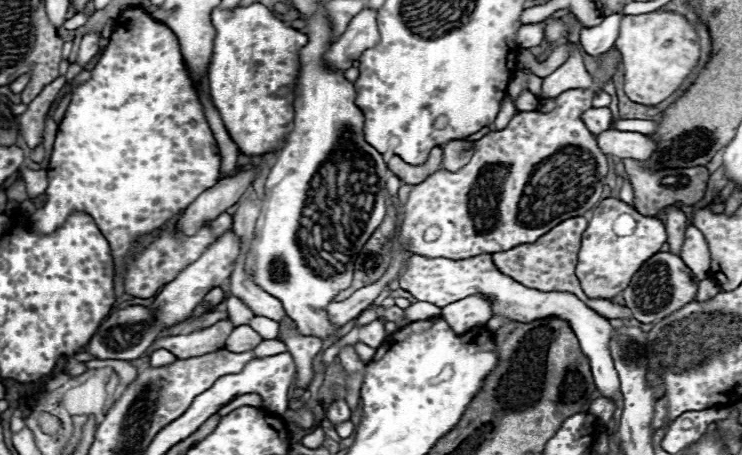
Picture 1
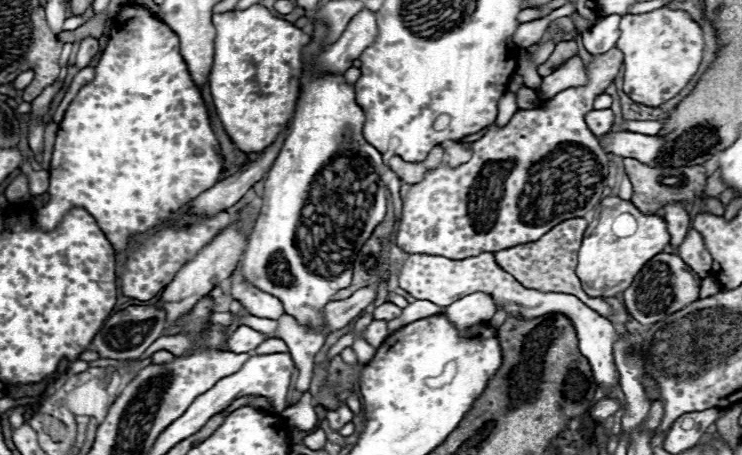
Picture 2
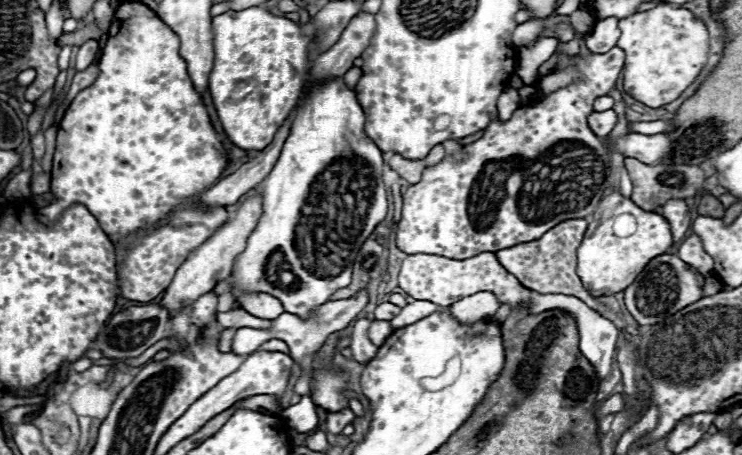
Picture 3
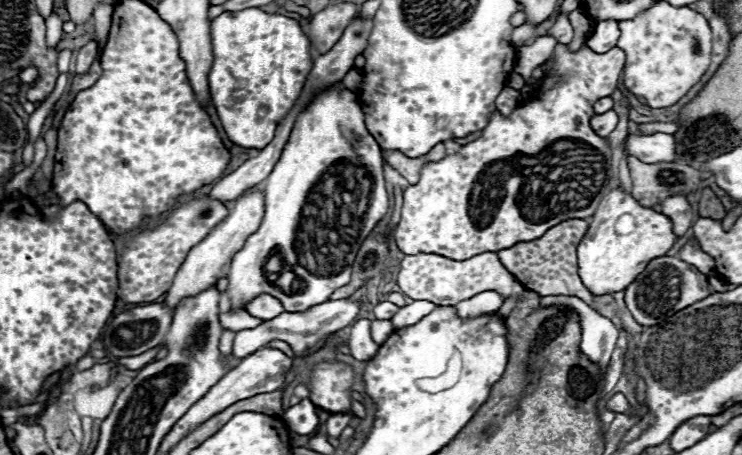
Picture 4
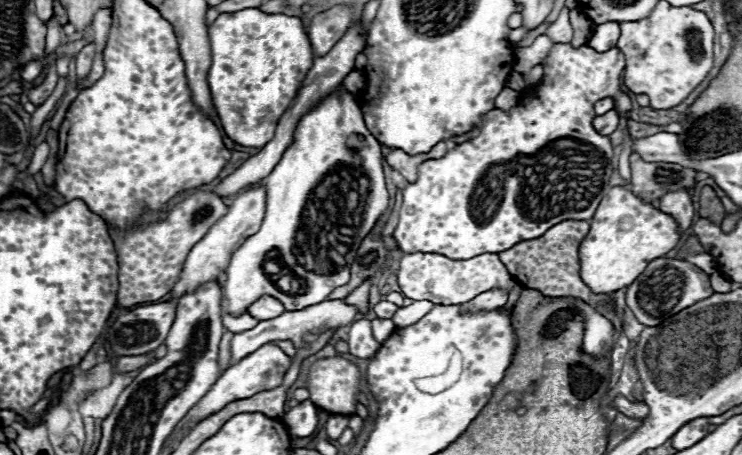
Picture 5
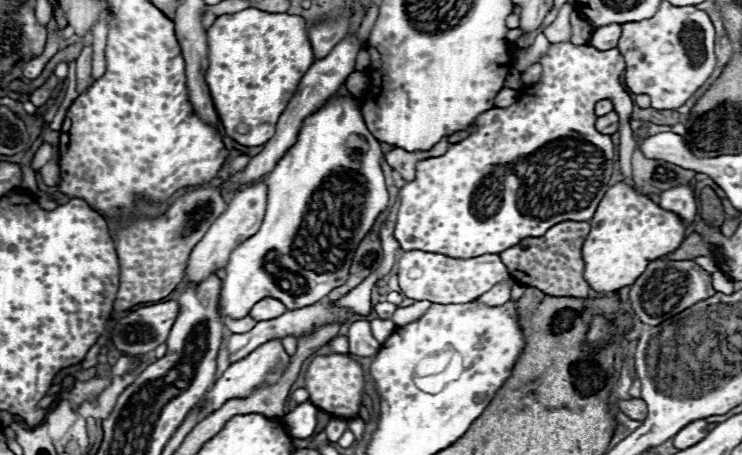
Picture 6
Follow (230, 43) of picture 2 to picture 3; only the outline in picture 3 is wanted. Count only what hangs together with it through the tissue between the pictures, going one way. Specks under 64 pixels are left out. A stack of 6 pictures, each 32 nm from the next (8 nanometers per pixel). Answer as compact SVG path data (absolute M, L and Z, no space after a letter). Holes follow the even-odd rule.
M262 6L246 10L228 10L212 18L214 26L214 68L210 72L210 94L218 110L218 118L228 138L242 150L264 150L272 142L276 130L284 124L290 112L296 108L304 78L310 68L308 46L310 38L302 34L300 26L288 18L274 16Z

